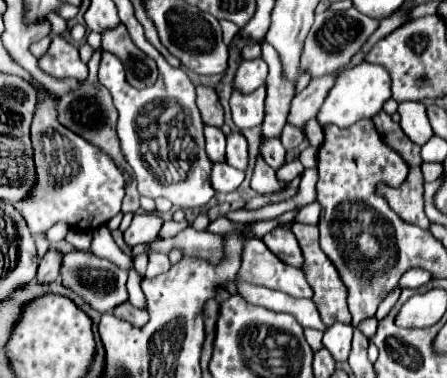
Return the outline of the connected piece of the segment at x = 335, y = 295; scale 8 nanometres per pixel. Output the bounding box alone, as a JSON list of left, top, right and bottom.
[291,222,351,326]

